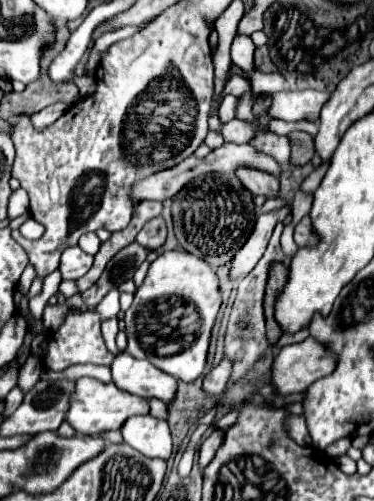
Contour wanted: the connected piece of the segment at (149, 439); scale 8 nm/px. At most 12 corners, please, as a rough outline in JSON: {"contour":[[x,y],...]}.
{"contour":[[151,415],[121,427],[127,445],[149,459],[171,457],[171,433]]}

